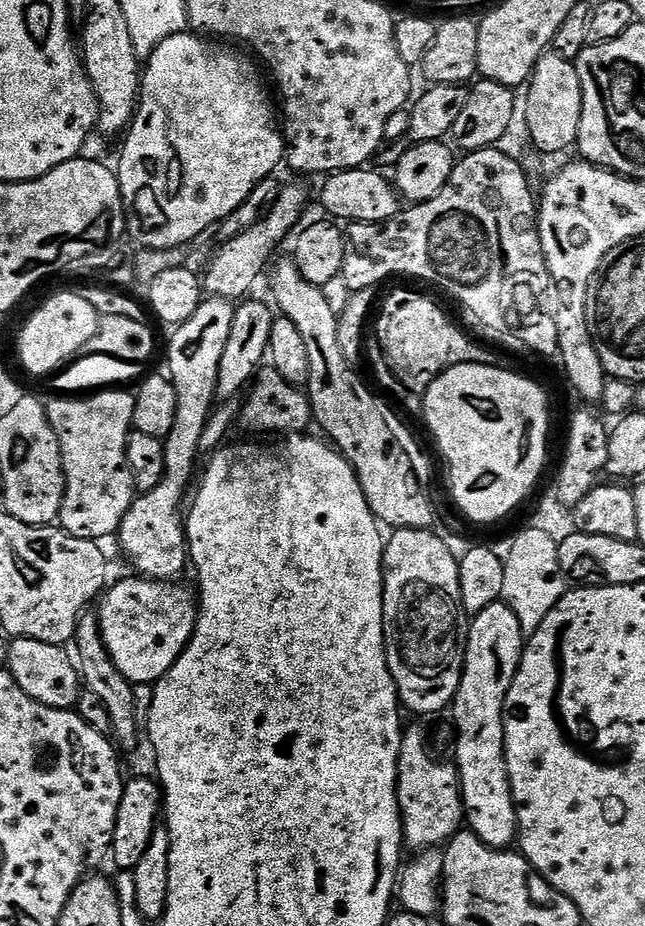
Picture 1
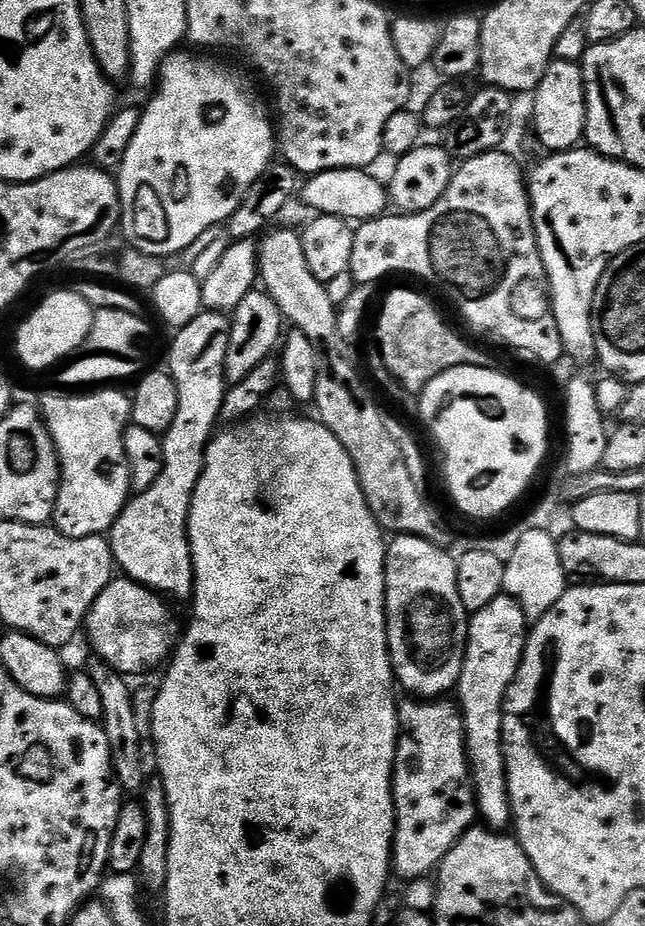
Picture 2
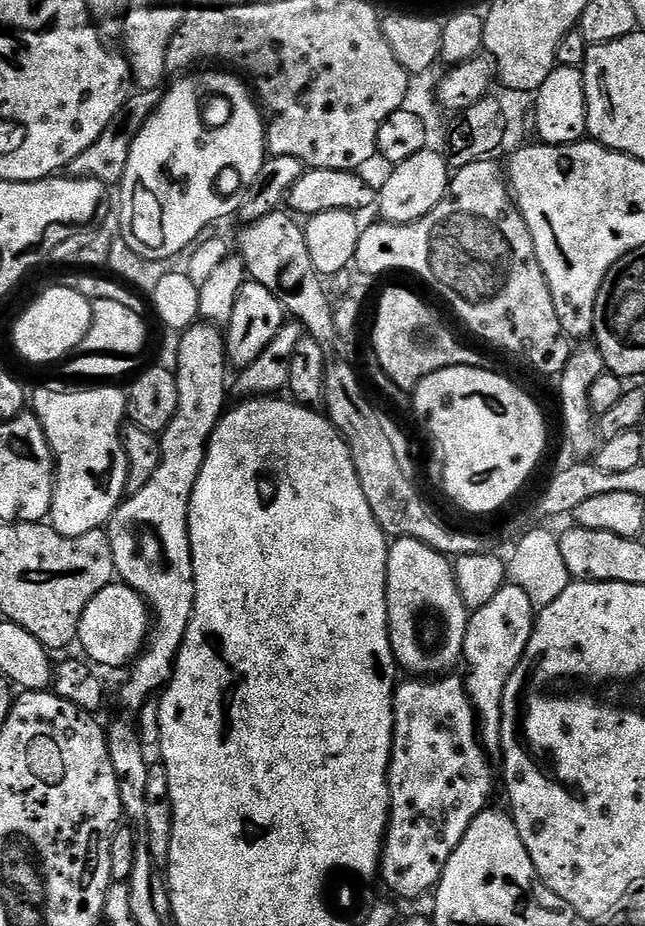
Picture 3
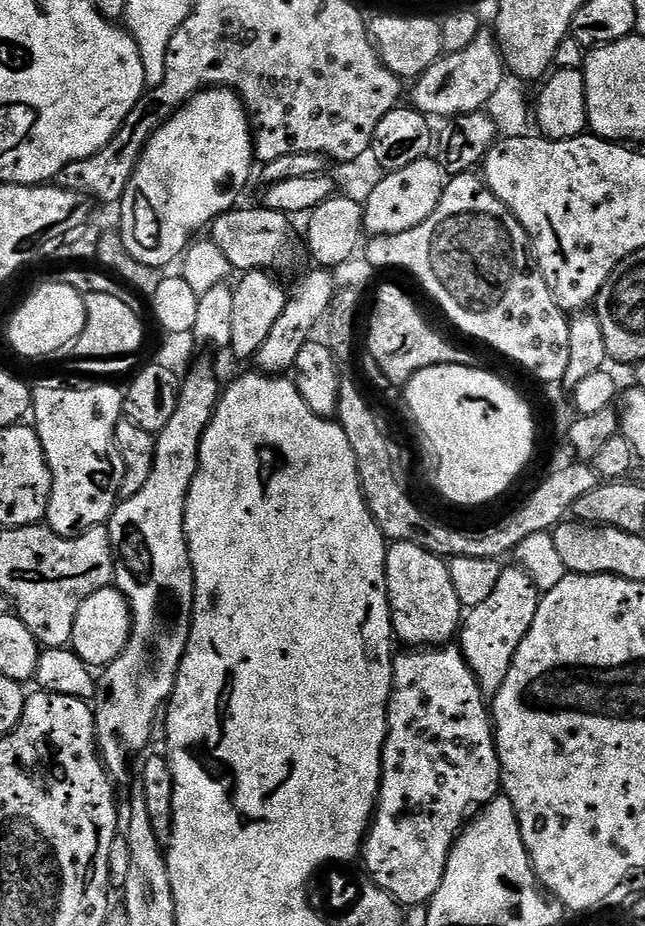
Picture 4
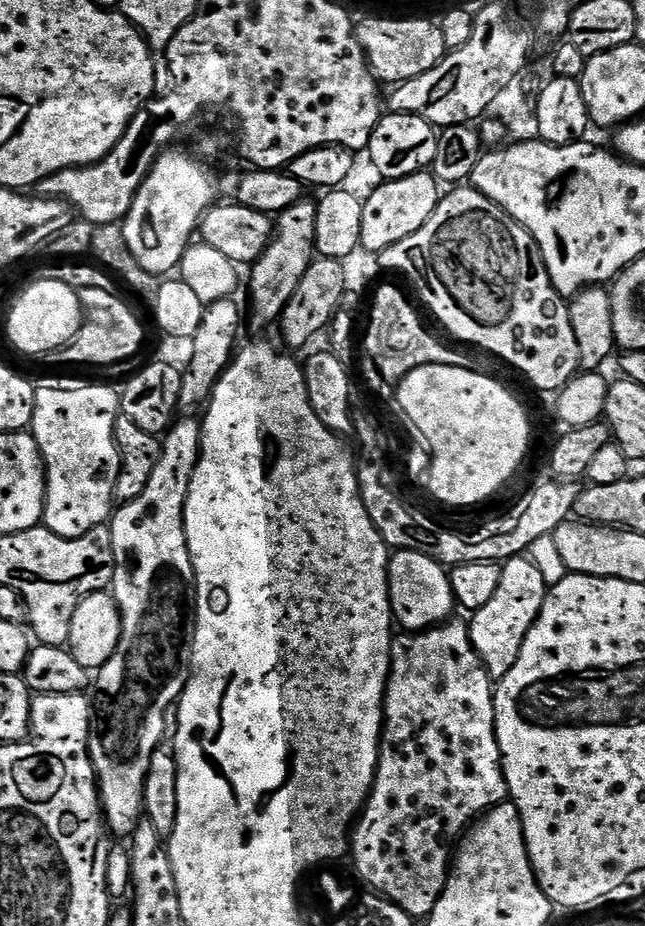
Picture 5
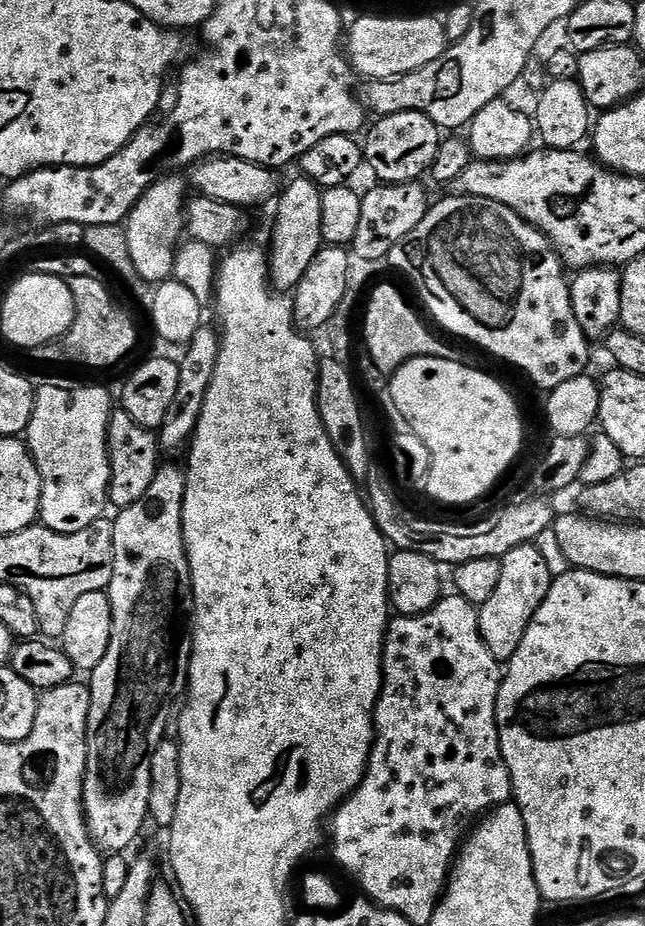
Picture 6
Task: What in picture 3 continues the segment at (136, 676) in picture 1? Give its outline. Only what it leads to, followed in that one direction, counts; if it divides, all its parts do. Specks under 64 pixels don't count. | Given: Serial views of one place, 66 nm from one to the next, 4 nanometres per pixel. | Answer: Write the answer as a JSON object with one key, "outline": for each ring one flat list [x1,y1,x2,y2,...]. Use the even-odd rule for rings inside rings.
{"outline":[[113,582,98,590,94,598,86,606,80,619,79,647,84,647,83,655,93,665,101,664,104,668,120,668,131,665,140,655,150,631,150,609,142,597,133,588,123,582]]}

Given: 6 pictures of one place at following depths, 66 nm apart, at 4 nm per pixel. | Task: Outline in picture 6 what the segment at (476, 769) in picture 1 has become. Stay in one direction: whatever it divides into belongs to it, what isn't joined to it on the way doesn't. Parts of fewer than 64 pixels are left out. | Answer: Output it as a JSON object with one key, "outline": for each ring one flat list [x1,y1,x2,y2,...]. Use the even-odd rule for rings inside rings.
{"outline":[[535,543,523,544,507,552,500,560,502,578,498,578,498,590,494,590,490,602,479,605,480,633,490,646,490,654,501,662,511,660,522,646,522,638,538,610,538,606,546,598,554,577,550,572,546,559,536,548]]}

